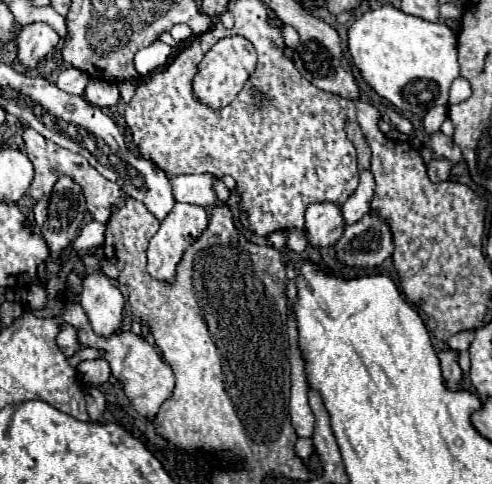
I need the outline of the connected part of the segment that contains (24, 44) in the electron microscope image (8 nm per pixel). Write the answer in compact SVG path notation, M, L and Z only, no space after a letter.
M31 23L23 27L17 39L17 57L19 61L33 69L47 53L55 49L59 43L59 35L47 23Z

